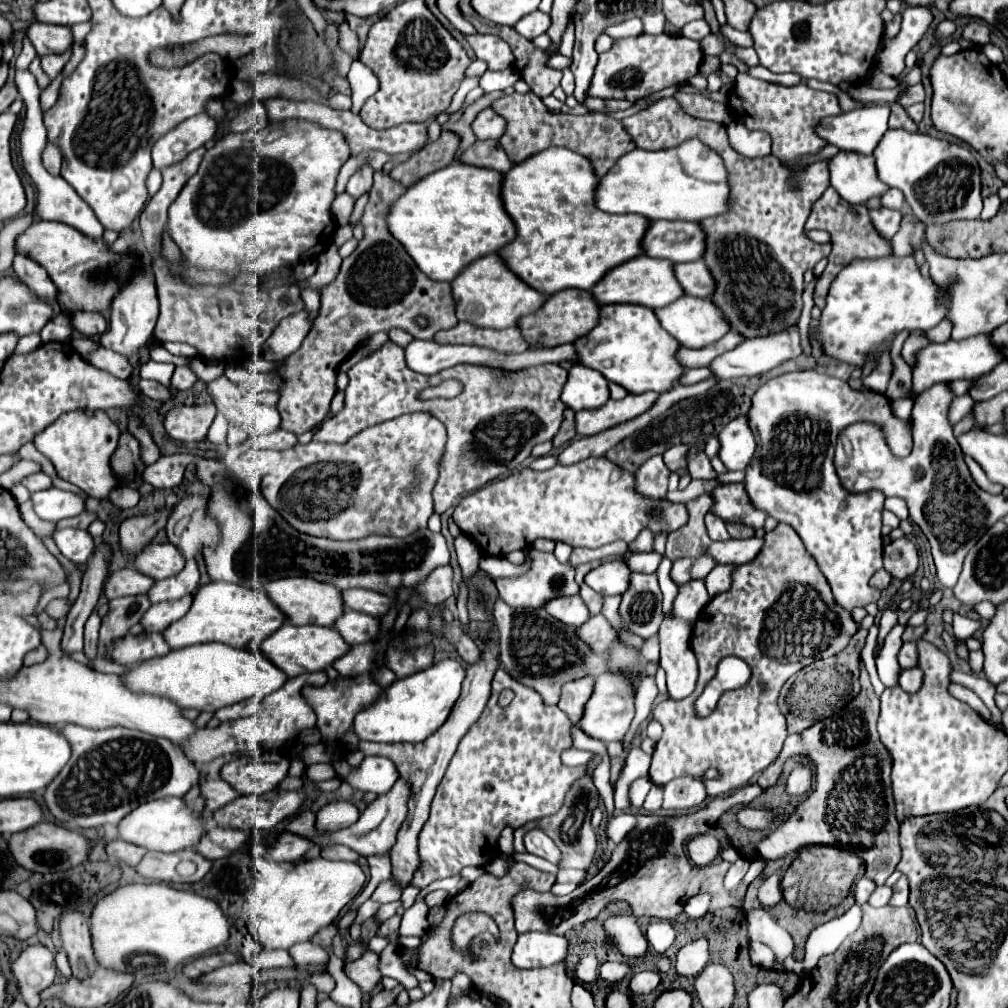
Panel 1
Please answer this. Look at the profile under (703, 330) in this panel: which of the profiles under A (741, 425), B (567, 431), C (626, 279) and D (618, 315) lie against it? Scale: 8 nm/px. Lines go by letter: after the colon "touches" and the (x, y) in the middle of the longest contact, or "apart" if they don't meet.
A: apart
B: apart
C: touches (669, 303)
D: touches (664, 328)

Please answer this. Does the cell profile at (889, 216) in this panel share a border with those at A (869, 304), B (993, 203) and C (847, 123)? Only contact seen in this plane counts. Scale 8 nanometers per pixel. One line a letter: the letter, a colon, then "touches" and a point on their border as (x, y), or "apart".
A: apart
B: apart
C: apart

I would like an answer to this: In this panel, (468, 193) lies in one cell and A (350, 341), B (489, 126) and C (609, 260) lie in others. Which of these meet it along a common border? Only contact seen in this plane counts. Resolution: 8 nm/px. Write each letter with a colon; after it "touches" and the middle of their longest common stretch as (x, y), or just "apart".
A: touches (404, 248)
B: apart
C: touches (507, 214)

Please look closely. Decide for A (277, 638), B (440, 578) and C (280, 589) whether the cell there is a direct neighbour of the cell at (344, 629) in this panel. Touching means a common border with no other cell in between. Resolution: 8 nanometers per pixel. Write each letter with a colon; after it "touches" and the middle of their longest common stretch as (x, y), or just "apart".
A: touches (341, 636)
B: apart
C: touches (336, 618)

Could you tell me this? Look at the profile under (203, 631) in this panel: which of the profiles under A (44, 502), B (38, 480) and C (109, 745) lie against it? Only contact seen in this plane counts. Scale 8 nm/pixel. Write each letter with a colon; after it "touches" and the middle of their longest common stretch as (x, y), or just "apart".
A: apart
B: apart
C: apart

